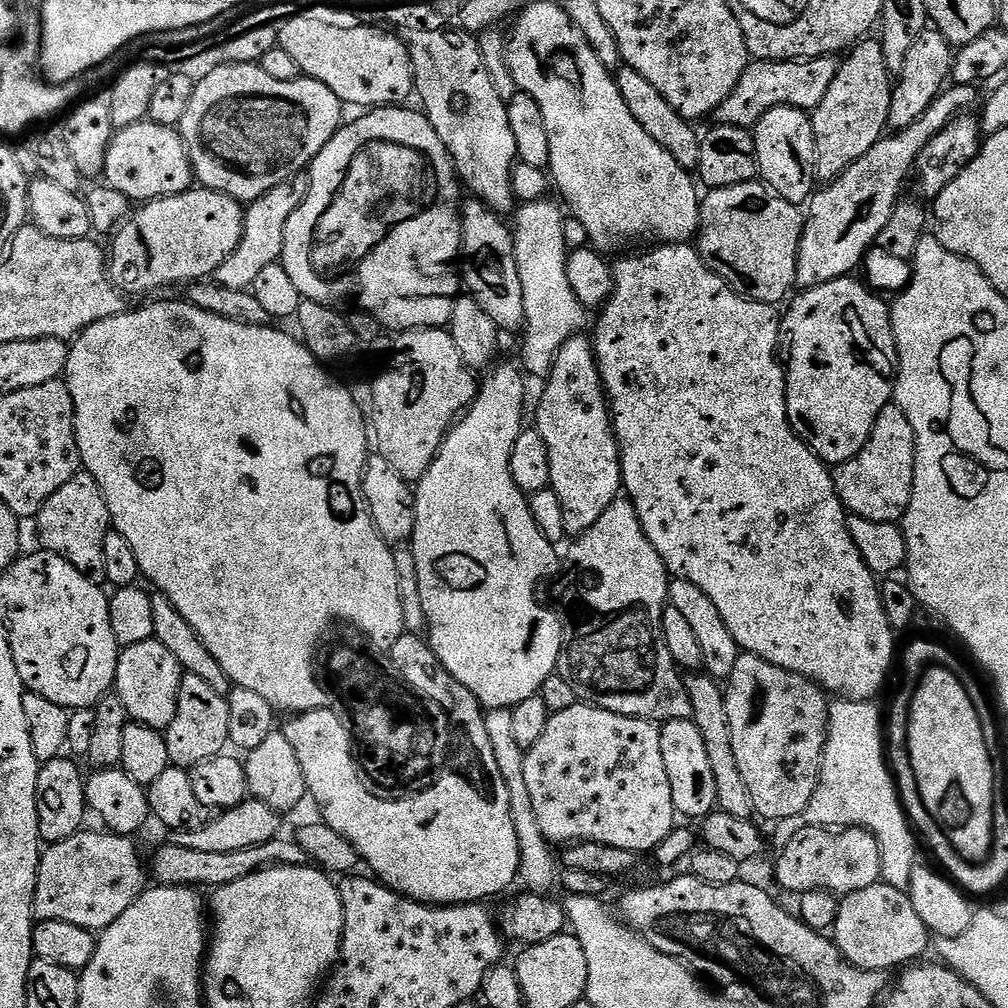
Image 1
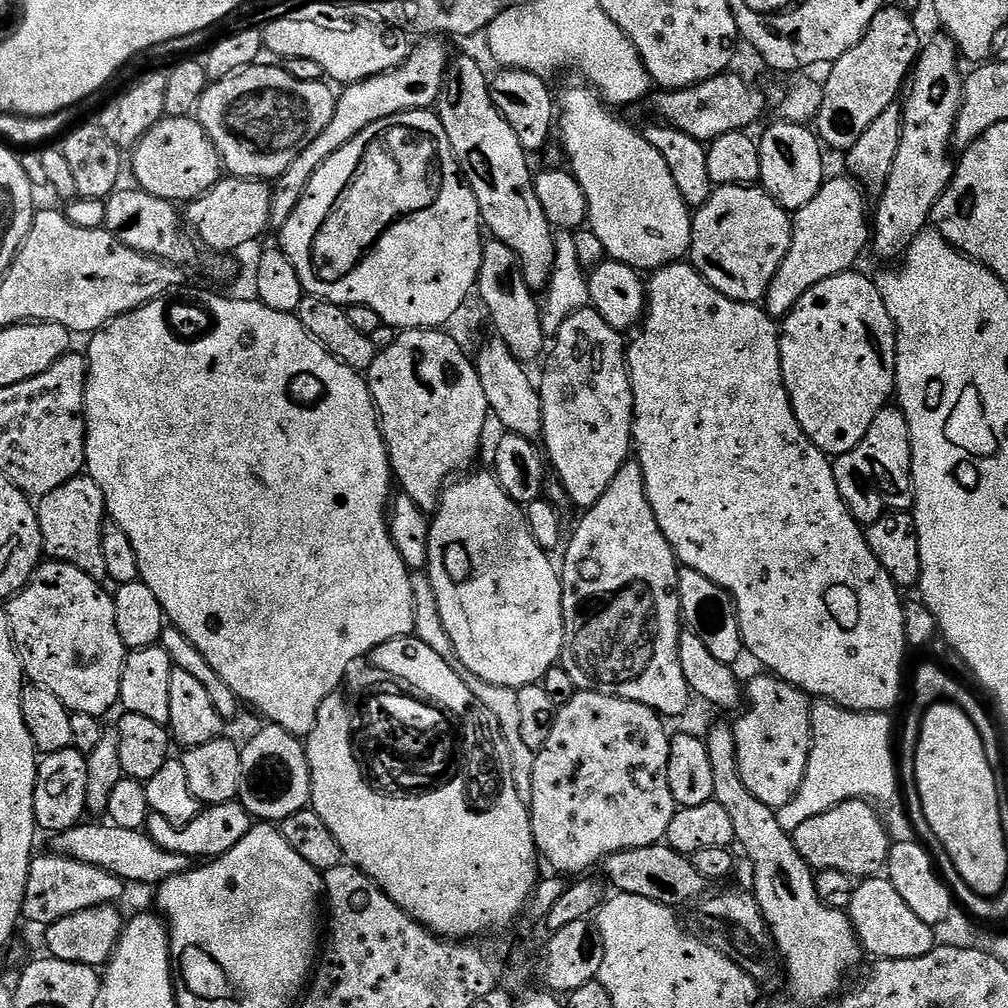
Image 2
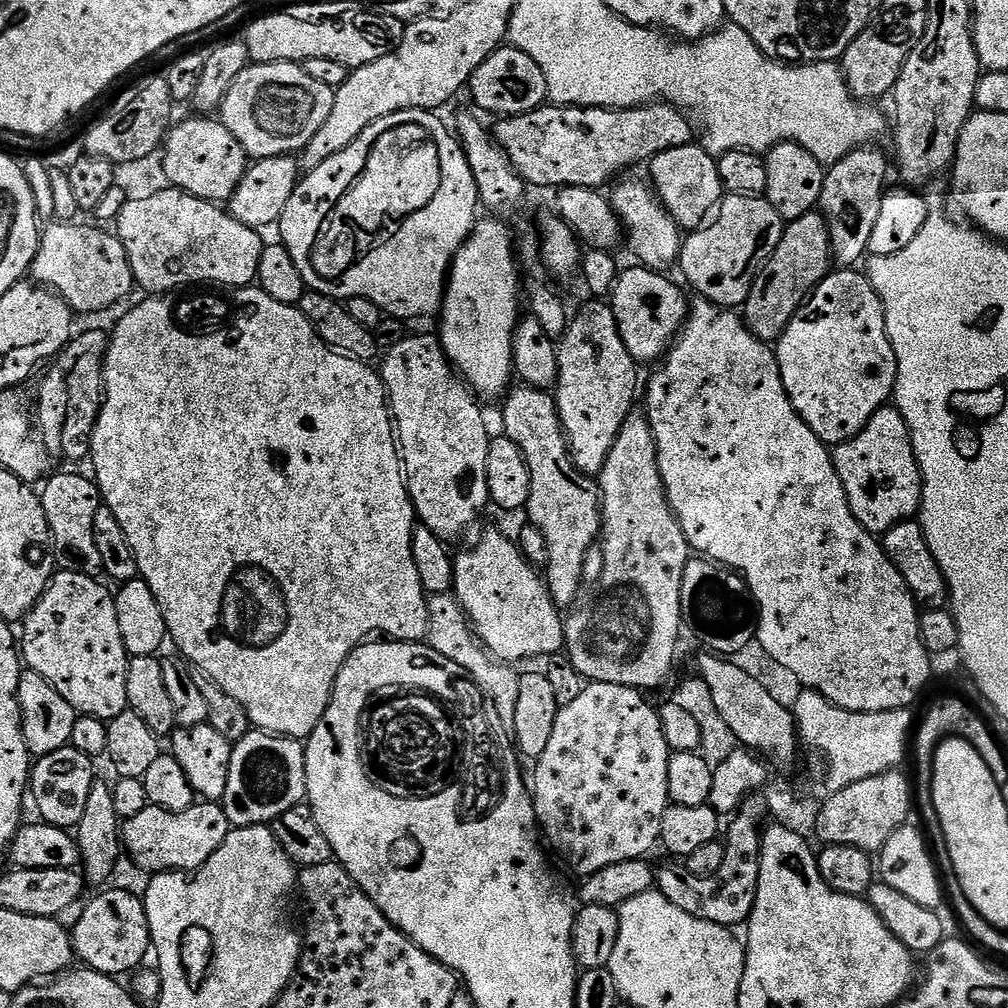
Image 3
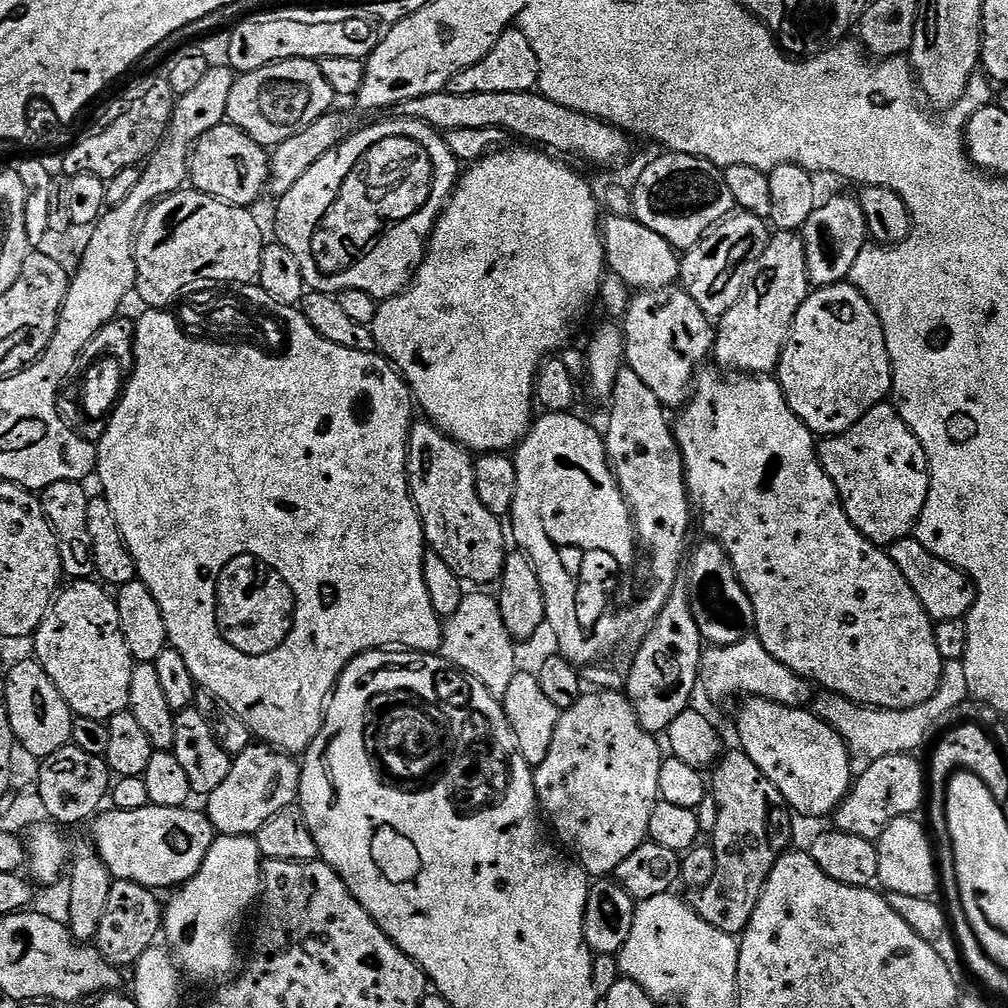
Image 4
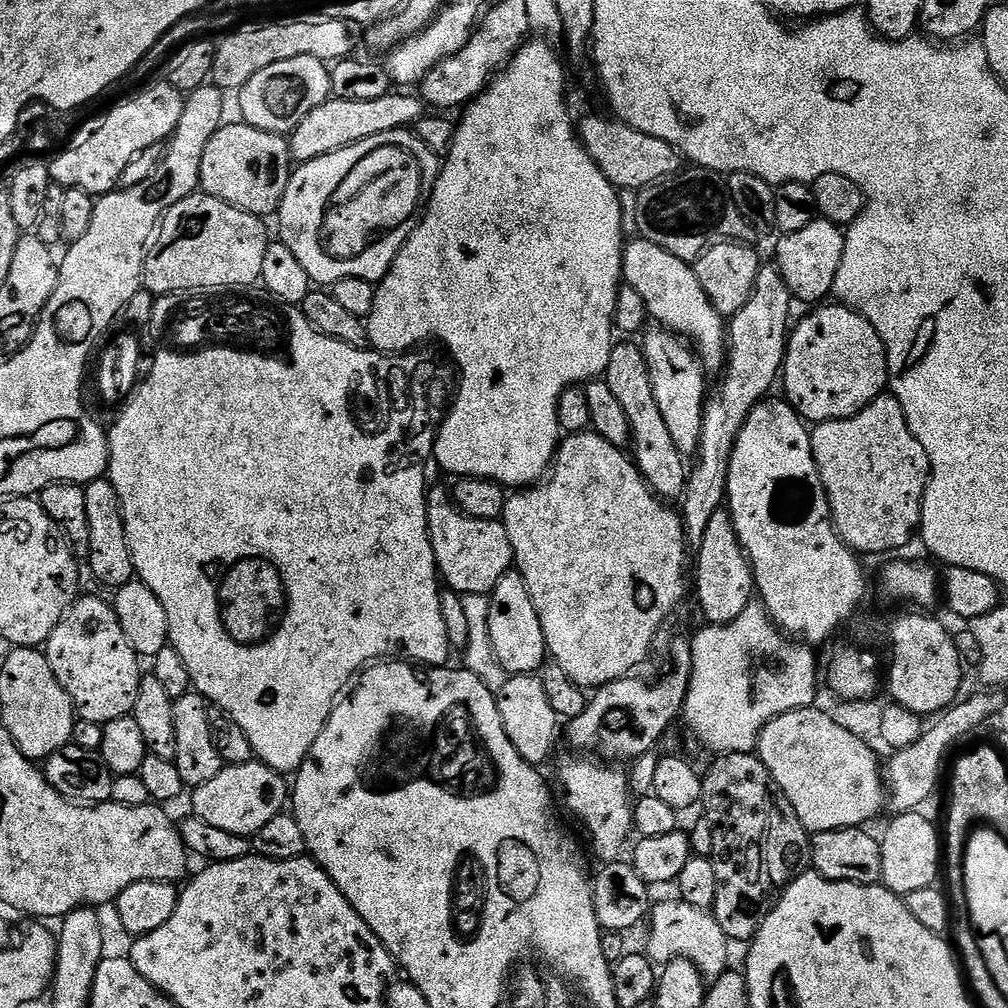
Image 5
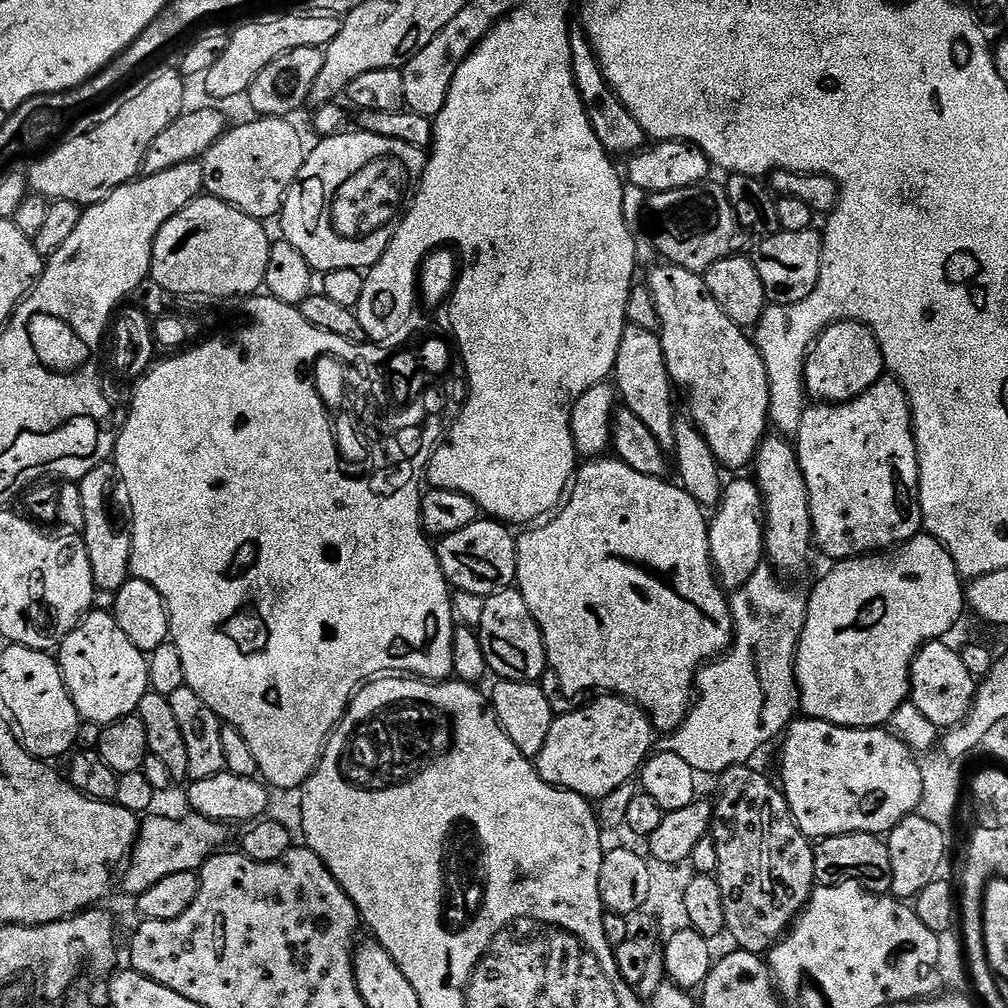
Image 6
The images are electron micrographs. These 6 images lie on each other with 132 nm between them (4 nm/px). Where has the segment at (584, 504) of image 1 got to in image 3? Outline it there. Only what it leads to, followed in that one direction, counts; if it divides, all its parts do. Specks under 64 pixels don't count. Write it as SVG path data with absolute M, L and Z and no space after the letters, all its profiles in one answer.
M590 300L576 315L571 317L564 337L559 341L557 352L559 354L558 378L554 389L556 408L559 410L560 424L563 426L565 439L572 460L580 472L585 475L599 475L606 458L609 456L610 447L613 446L622 423L633 411L634 398L638 388L639 367L636 360L626 349L618 334L617 320L614 318L612 307L602 300Z

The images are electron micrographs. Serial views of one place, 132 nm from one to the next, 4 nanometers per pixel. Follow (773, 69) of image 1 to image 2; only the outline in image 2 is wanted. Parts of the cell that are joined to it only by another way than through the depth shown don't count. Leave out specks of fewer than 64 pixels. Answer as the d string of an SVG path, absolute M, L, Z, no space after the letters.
M729 70L723 76L715 76L701 84L695 84L689 88L673 88L671 90L657 91L657 96L651 97L652 108L661 116L661 121L666 122L667 127L682 130L682 134L690 134L690 138L701 142L711 142L722 138L722 134L739 132L751 129L751 124L755 120L760 120L764 116L764 111L768 108L768 100L764 97L764 92L760 88L755 88L752 84L747 84L736 70Z

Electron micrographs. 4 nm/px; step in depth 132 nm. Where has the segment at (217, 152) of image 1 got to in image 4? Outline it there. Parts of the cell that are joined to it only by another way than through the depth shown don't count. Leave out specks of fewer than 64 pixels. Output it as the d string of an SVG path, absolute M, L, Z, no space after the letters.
M280 60L270 66L262 66L262 70L245 72L237 75L234 90L230 90L227 123L242 130L254 142L258 142L266 150L286 142L286 138L294 138L294 134L302 134L310 122L322 118L333 107L334 93L330 82L322 78L319 63L314 60Z

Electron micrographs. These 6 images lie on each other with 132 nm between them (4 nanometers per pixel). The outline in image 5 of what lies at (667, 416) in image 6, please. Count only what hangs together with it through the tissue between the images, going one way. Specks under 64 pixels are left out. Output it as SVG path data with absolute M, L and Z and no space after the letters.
M636 342L624 343L628 344L617 343L612 349L606 381L622 410L626 410L632 431L630 452L636 469L644 475L644 481L657 496L672 502L675 496L676 499L683 497L684 487L688 484L686 457L680 453L678 446L674 446L670 430L666 430L666 422L658 411L658 402L654 402L654 386L650 386L650 370L646 366L643 347Z

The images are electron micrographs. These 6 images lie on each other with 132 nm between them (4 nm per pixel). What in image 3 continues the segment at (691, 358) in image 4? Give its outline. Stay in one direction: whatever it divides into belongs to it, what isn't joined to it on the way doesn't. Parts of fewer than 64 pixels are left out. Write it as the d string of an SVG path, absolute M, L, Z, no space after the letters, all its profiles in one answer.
M643 266L635 267L625 267L621 271L620 277L616 279L616 287L612 289L610 305L622 342L637 365L644 366L651 360L659 361L672 347L672 341L679 336L688 318L690 304L687 299L684 301L679 286L667 280L664 272L654 272Z

